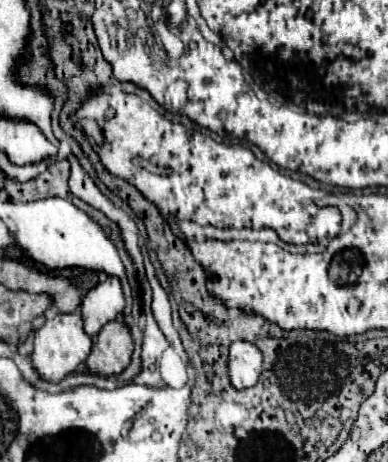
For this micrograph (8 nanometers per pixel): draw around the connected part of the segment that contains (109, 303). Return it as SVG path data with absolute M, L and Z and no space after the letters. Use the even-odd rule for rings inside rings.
M108 276L104 282L94 286L86 296L82 304L82 316L84 316L84 330L94 336L100 332L100 328L118 318L124 310L124 292L122 284L116 276Z

